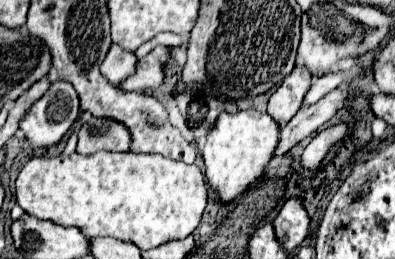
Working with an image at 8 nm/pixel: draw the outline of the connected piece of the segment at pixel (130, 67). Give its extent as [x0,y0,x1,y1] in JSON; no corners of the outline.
[100,44,138,86]

